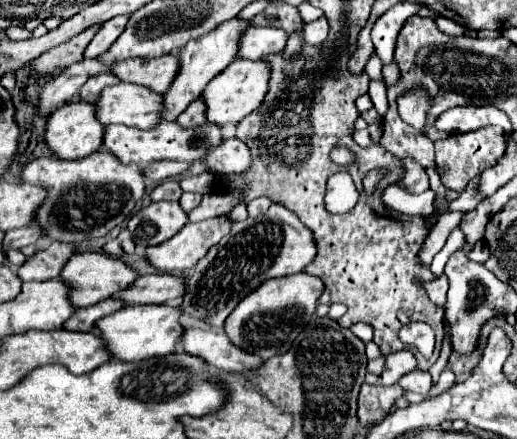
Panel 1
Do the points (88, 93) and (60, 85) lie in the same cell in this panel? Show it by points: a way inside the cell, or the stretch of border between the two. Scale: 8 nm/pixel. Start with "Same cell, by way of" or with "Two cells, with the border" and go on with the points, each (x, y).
Two cells, with the border (79, 93), (81, 91), (81, 88), (83, 87), (83, 84), (87, 82), (89, 78), (102, 74), (104, 73), (104, 71), (112, 71)

